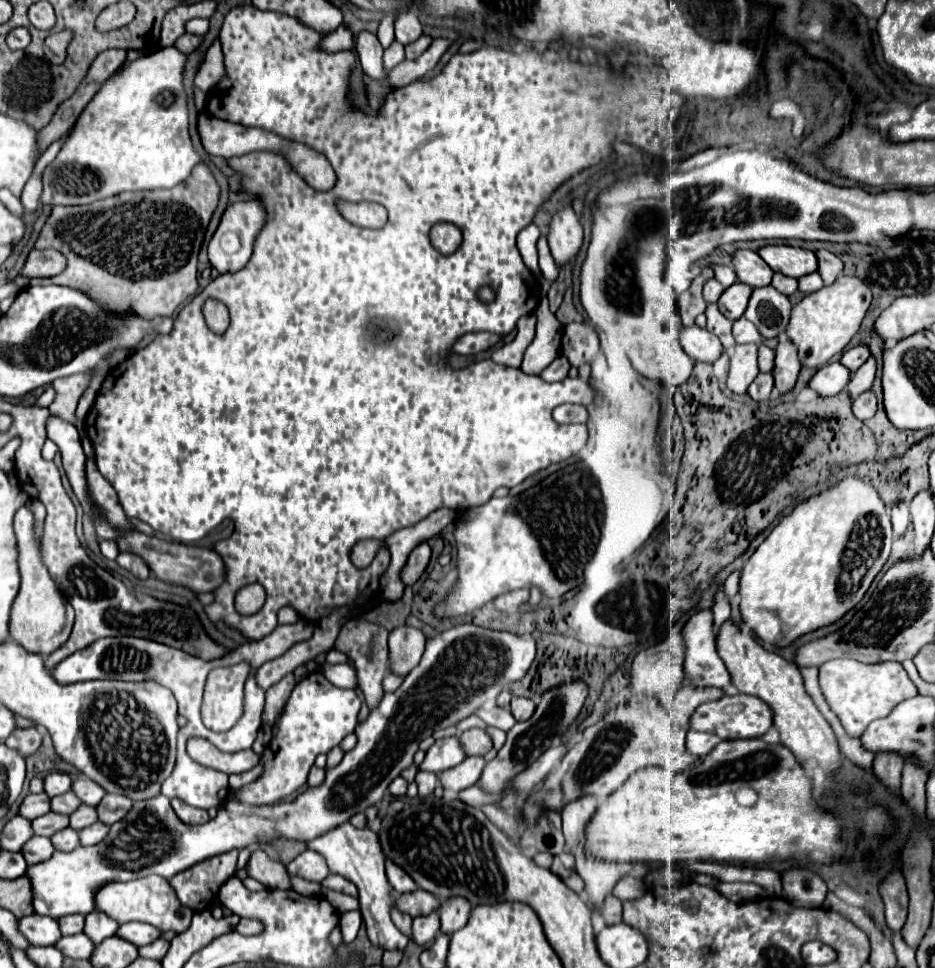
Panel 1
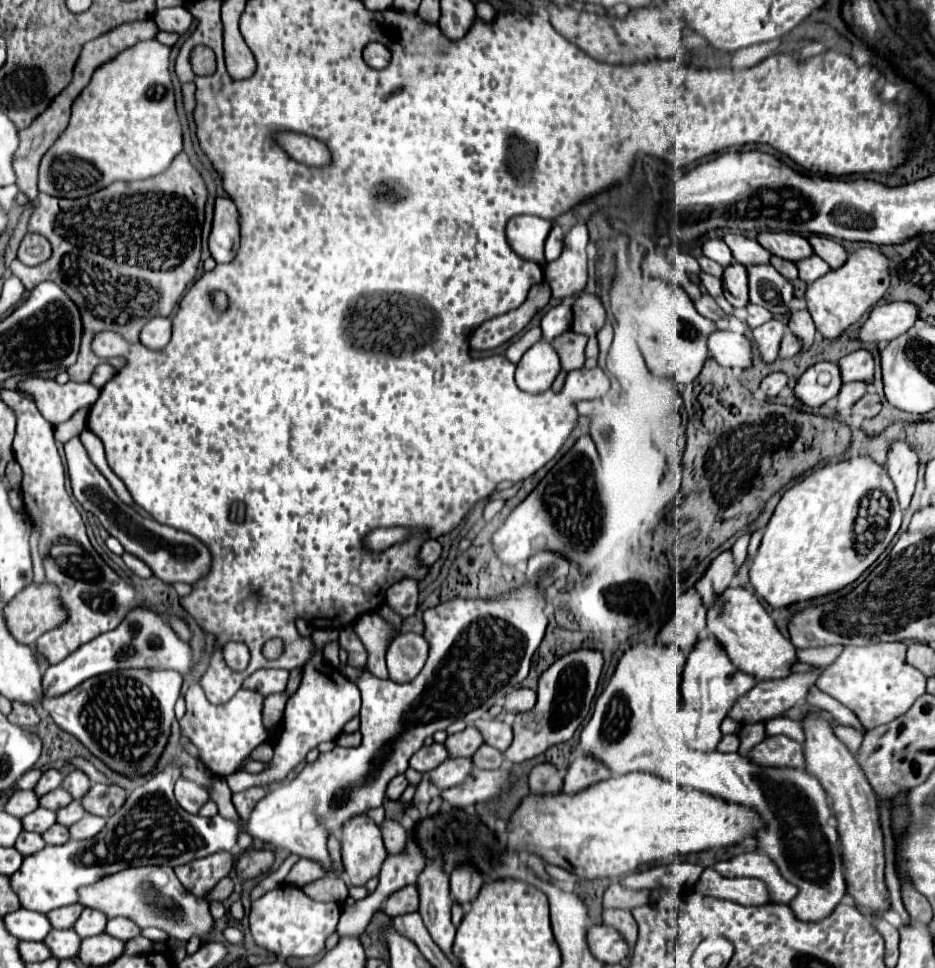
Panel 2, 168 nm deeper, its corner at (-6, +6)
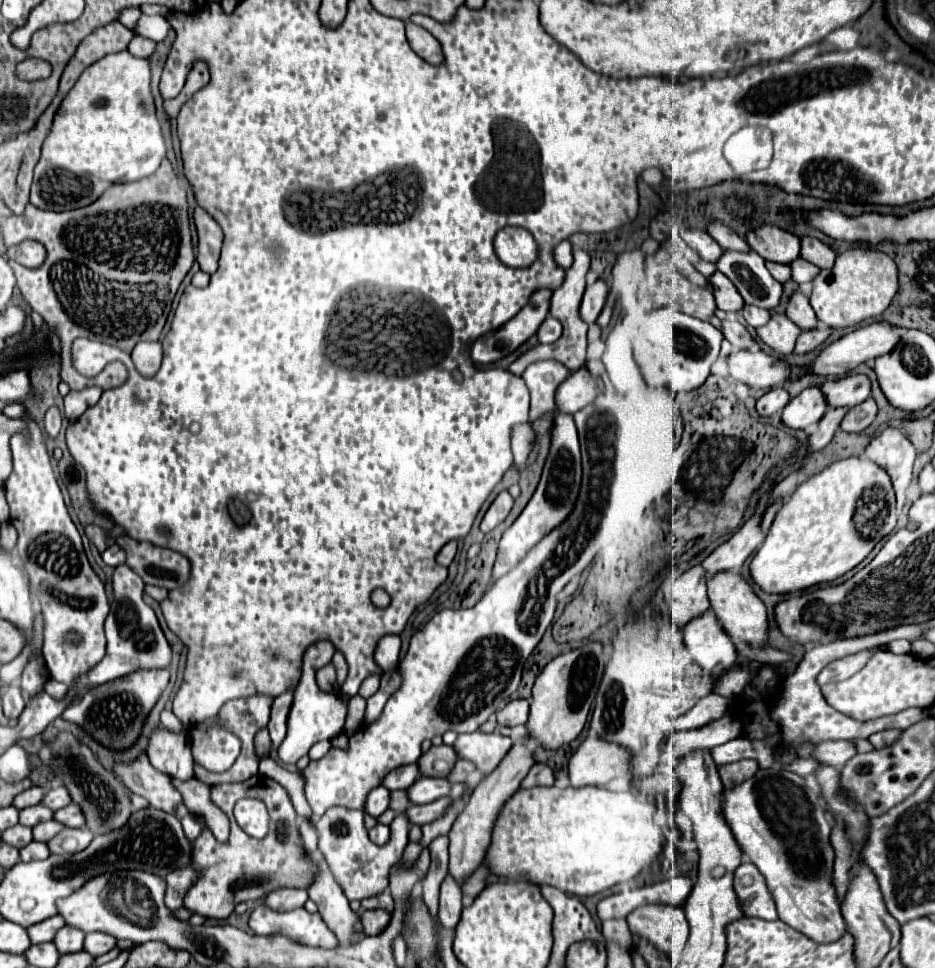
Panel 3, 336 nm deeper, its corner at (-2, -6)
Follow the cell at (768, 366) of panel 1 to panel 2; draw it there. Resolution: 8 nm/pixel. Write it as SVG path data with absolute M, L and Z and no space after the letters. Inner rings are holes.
M786 331L786 335L782 337L782 343L780 343L780 359L790 359L792 355L796 355L800 351L800 341L790 335L790 331Z

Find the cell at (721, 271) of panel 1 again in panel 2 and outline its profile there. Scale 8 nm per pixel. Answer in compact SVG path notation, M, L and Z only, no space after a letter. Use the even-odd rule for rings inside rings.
M708 239L704 245L702 245L702 253L720 263L722 267L728 267L730 263L734 263L734 257L732 257L732 251L728 249L728 245L722 241L722 239Z

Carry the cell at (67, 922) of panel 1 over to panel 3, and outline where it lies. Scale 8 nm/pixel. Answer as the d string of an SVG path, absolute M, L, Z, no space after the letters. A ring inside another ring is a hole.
M54 915L42 923L36 923L32 927L28 927L28 935L30 935L30 941L32 943L44 943L44 941L50 941L54 939L56 931L64 927L64 919L60 915Z

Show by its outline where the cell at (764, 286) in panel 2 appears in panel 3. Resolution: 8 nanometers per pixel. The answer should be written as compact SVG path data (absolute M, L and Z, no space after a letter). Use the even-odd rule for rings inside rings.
M722 251L716 267L734 281L748 305L774 309L780 303L782 285L770 275L764 259L756 251Z

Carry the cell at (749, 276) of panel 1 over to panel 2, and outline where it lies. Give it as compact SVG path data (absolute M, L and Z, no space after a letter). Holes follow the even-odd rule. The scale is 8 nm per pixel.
M724 235L724 243L730 247L734 259L742 265L762 265L762 263L770 263L770 253L756 241L756 239L748 239L744 235Z

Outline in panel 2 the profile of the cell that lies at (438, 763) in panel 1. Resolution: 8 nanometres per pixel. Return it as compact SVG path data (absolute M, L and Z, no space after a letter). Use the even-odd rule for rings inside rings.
M434 743L430 747L422 747L418 753L414 753L414 759L410 759L410 767L414 767L420 773L430 773L434 767L450 759L444 743Z

